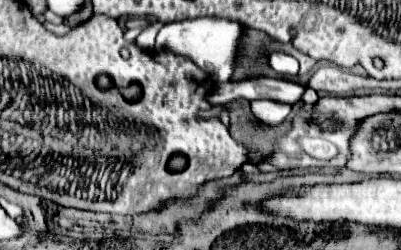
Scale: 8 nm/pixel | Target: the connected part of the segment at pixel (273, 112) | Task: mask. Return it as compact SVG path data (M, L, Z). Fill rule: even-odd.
M254 100L252 112L258 120L266 124L280 124L290 114L290 104L274 102L274 100Z

